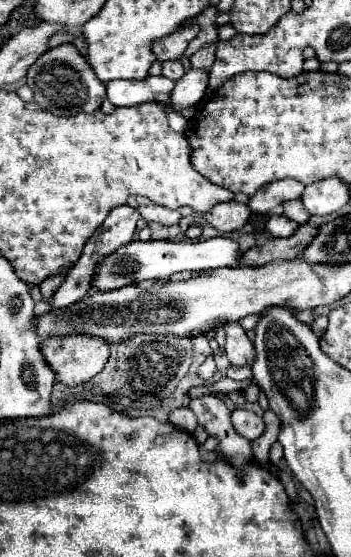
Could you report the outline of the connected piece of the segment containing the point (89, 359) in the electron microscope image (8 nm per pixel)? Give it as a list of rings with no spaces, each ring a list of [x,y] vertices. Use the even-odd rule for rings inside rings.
[[[87,333],[49,335],[49,337],[45,337],[45,345],[41,345],[41,351],[45,353],[45,359],[49,361],[49,365],[55,369],[57,379],[63,385],[75,387],[75,385],[87,383],[105,367],[107,359],[109,359],[109,341],[95,337],[95,335],[87,335]]]

